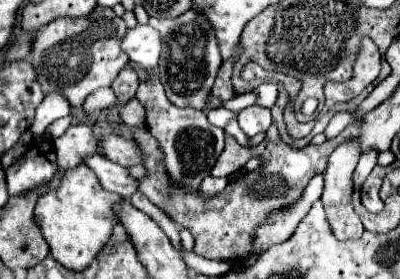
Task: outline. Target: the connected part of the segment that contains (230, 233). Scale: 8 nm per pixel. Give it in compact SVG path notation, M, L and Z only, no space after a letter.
M273 123L269 127L267 139L259 145L261 155L265 157L265 165L253 173L243 173L237 179L233 179L221 193L213 197L203 197L201 191L189 189L181 183L175 183L165 169L165 153L161 151L157 139L153 139L147 131L131 131L131 137L141 143L145 149L145 167L149 175L139 181L141 193L149 197L159 209L163 209L171 219L175 219L179 225L191 231L195 239L195 253L205 259L215 259L215 255L227 255L227 243L255 243L255 229L265 223L267 215L277 213L285 207L295 205L303 189L307 187L311 177L319 173L323 167L327 167L329 155L337 148L337 145L345 137L353 137L353 133L359 133L359 127L353 125L345 129L343 135L337 135L331 141L325 141L323 145L309 143L307 147L291 147L287 145L277 131L277 125Z

